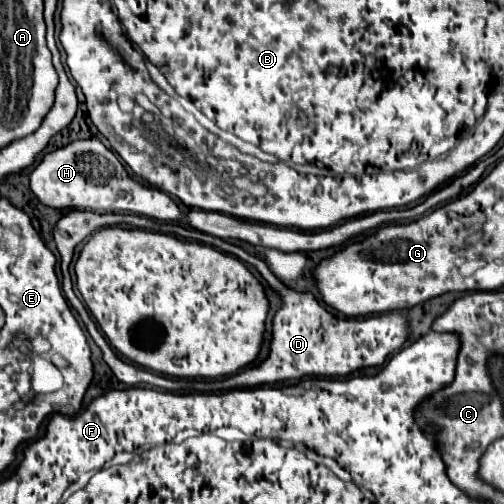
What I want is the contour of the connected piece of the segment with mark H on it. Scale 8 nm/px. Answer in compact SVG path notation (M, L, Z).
M98 139L72 141L42 157L30 173L30 189L40 203L56 209L84 209L84 211L124 211L138 213L160 221L178 221L182 211L160 189L134 181L118 157L106 149Z

